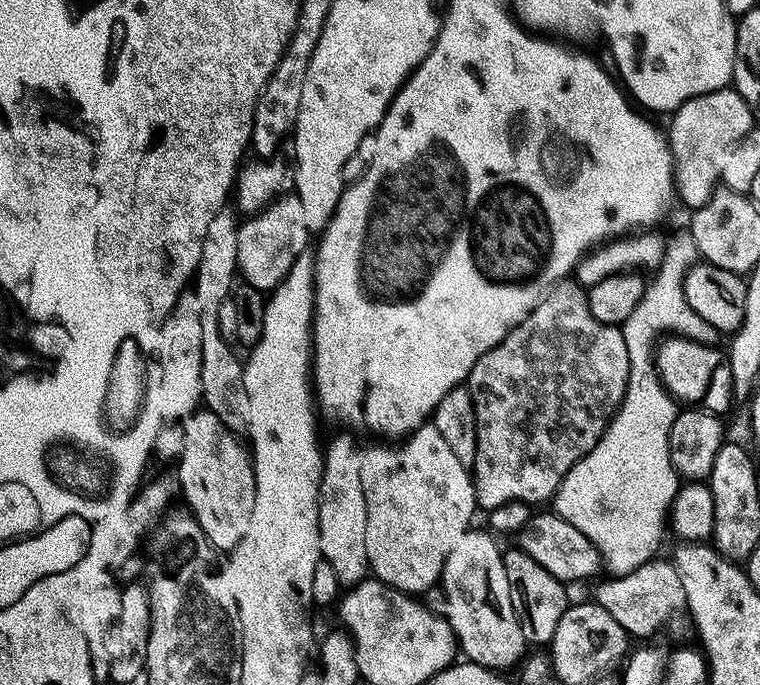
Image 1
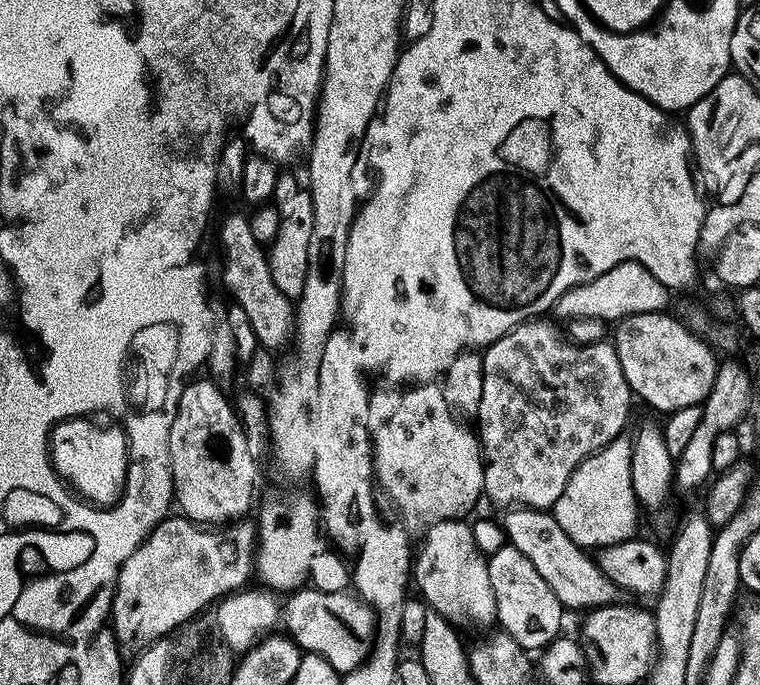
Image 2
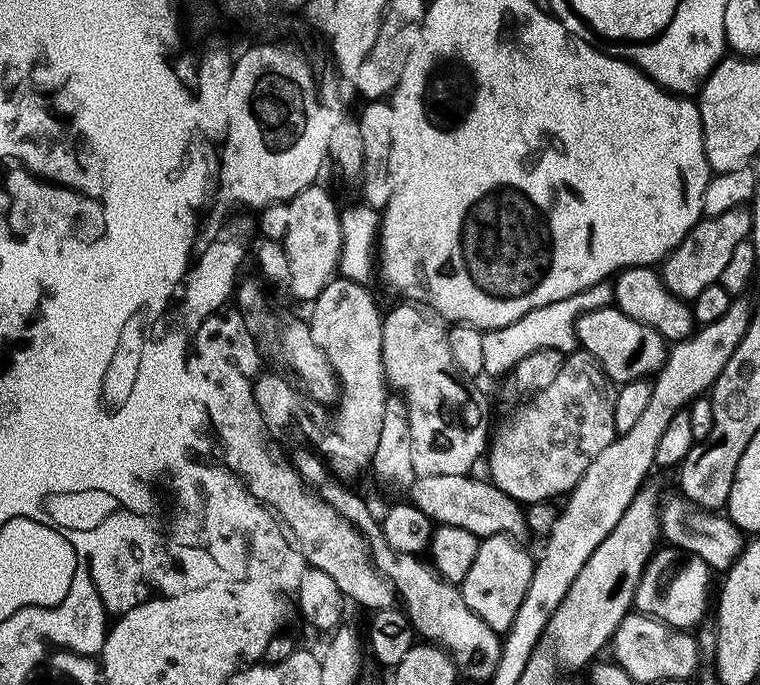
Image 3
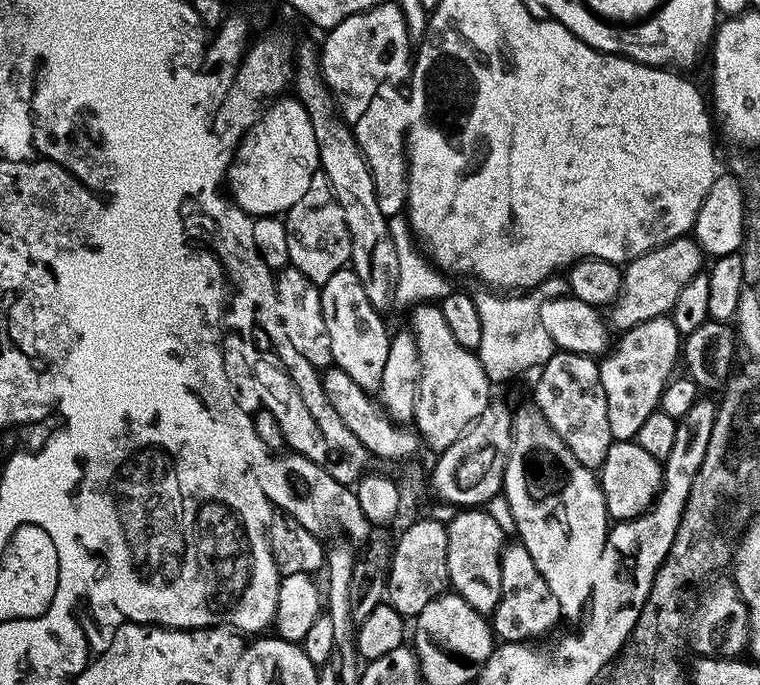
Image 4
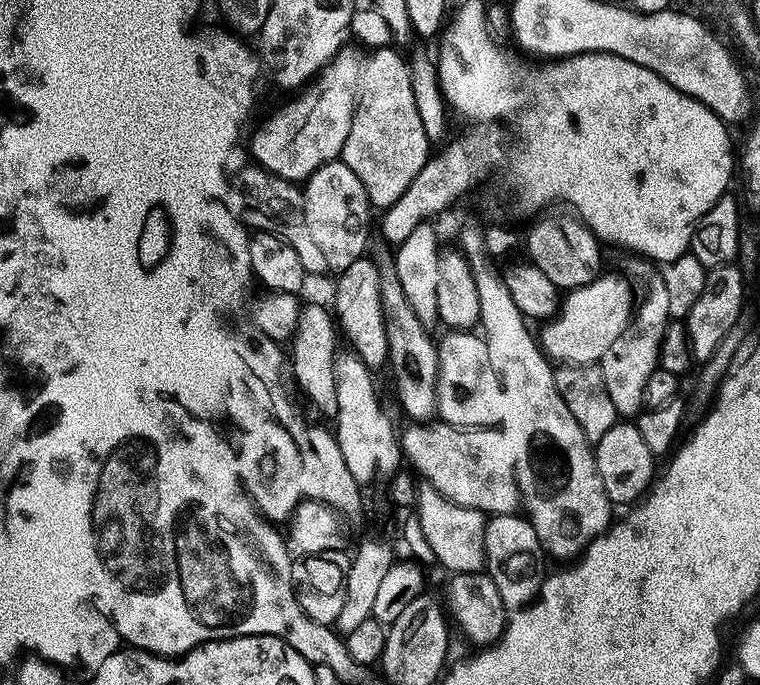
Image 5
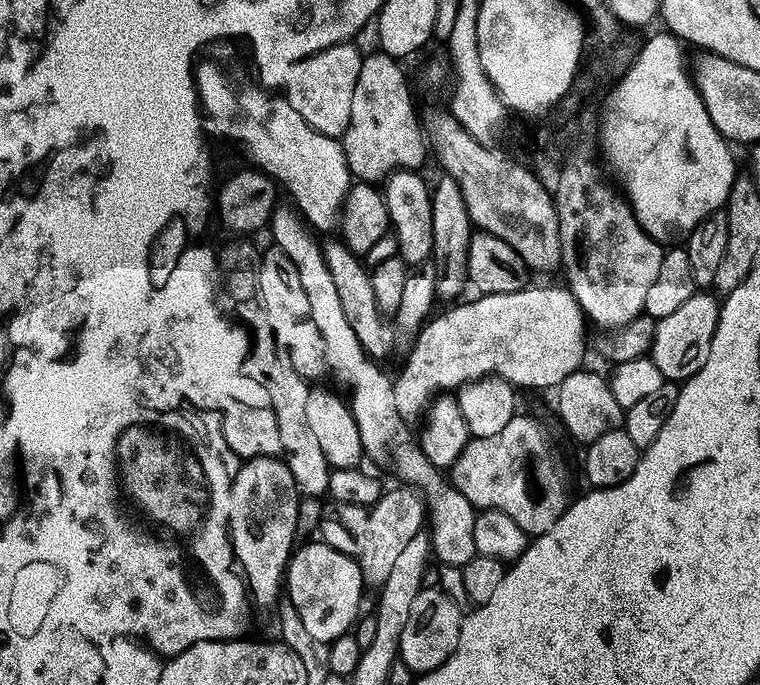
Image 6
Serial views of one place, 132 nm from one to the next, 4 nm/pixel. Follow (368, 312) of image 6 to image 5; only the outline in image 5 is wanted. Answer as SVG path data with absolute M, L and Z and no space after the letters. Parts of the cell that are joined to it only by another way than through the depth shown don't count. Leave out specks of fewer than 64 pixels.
M245 166L231 180L231 195L240 205L234 211L235 219L239 220L245 229L258 232L273 232L282 238L298 254L305 273L320 276L329 271L326 258L314 243L310 235L310 226L306 226L304 213L304 194L295 183L283 180L259 166Z

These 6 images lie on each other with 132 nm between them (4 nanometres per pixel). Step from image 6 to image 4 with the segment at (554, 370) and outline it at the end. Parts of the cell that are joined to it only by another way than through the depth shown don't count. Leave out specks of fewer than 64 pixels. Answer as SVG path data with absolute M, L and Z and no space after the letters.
M687 235L629 261L622 272L620 292L609 309L611 312L608 313L608 320L611 327L615 331L618 329L618 332L625 332L642 321L669 315L682 288L702 272L704 263L706 257L703 248Z

